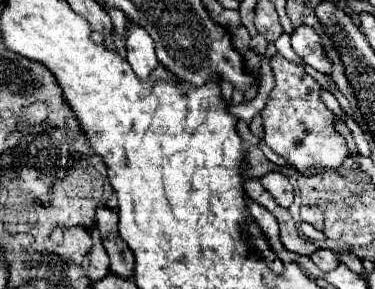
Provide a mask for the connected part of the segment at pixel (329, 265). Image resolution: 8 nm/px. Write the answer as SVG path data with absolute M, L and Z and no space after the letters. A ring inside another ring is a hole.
M320 249L320 251L316 251L314 255L310 255L310 259L320 267L320 271L324 271L324 273L328 273L328 271L332 271L332 269L336 269L338 265L340 265L340 259L338 259L338 255L334 253L334 251L330 251L330 249Z

